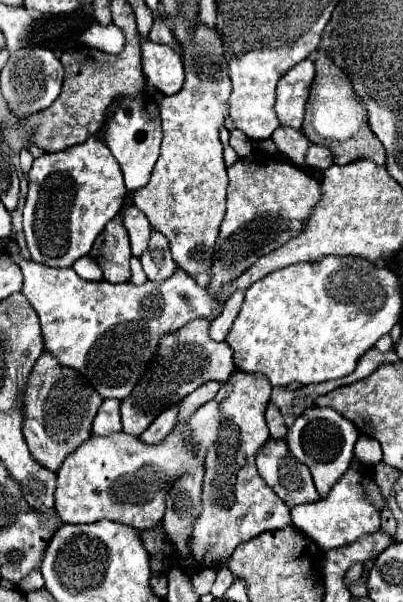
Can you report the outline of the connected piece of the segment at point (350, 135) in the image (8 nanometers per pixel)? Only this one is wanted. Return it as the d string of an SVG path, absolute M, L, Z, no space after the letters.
M324 49L318 51L316 77L310 85L310 97L306 103L306 117L302 123L302 131L316 145L320 145L320 139L328 141L330 145L324 147L332 151L332 161L336 165L346 165L356 159L370 159L378 165L384 165L384 147L368 125L364 101L360 101L360 97L354 93L348 75L334 65L334 61Z

